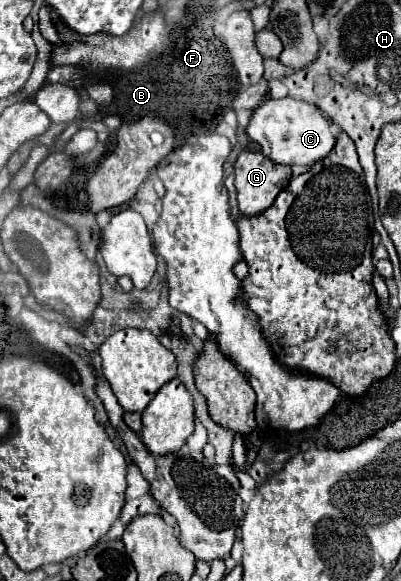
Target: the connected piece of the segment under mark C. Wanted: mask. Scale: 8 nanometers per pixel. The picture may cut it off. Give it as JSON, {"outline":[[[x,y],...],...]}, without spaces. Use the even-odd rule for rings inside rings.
{"outline":[[[269,98],[265,100],[251,116],[247,126],[247,134],[253,142],[261,146],[261,152],[269,156],[277,164],[305,164],[313,166],[317,160],[323,160],[335,146],[337,138],[331,132],[331,124],[323,116],[323,112],[307,102],[299,102],[295,98]]]}

